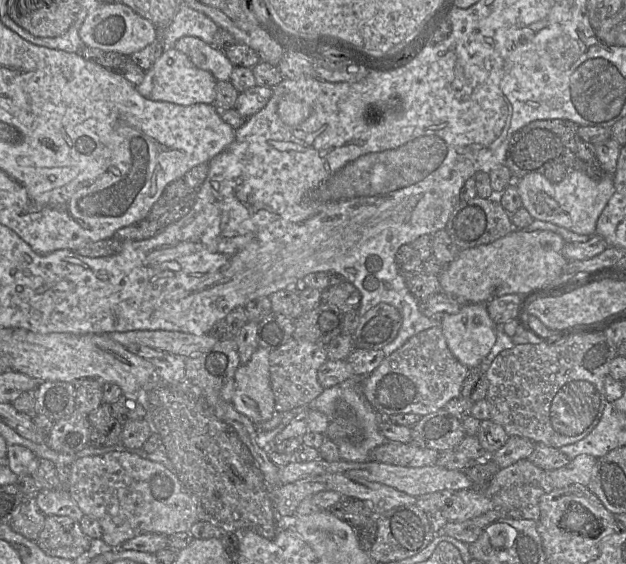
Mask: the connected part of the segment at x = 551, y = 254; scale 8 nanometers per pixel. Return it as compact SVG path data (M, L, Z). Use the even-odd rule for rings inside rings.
M514 229L509 234L486 245L461 250L438 275L442 292L464 303L486 304L490 300L550 285L568 261L562 255L564 239L549 230L527 232Z

